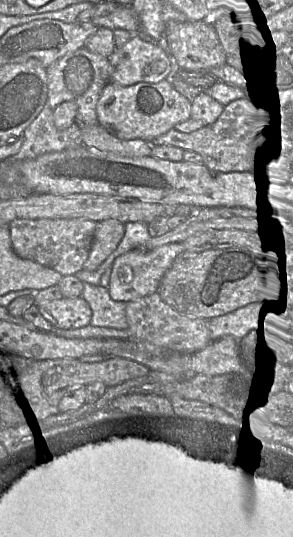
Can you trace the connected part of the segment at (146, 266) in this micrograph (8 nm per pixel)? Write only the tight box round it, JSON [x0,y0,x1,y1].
[101,243,184,303]

